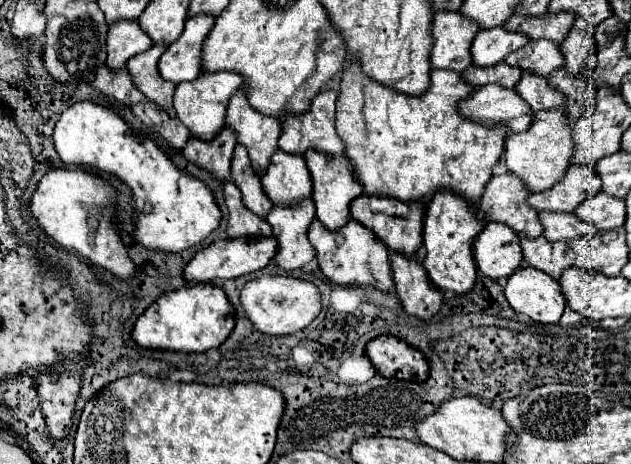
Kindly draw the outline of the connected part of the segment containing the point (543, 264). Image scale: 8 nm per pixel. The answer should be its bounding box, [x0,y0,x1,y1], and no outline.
[520,233,574,279]

